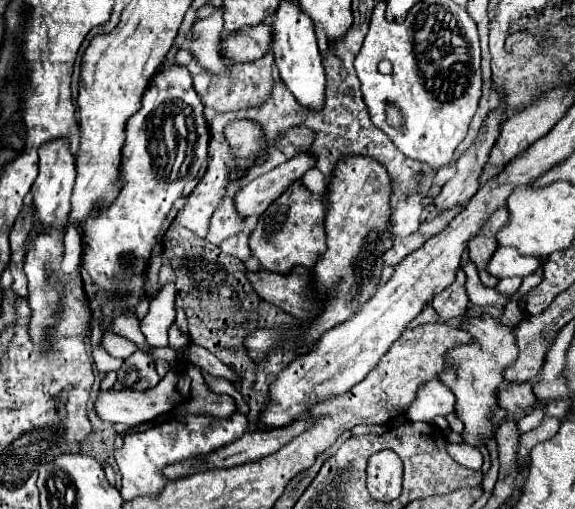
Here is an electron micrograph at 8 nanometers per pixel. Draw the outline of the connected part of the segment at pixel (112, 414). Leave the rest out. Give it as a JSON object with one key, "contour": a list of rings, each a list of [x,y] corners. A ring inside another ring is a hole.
{"contour":[[[169,371],[157,387],[147,389],[147,391],[117,391],[117,389],[109,389],[109,391],[99,391],[97,401],[95,401],[95,413],[101,421],[109,421],[109,423],[123,423],[127,427],[137,427],[141,423],[149,423],[155,417],[167,413],[173,409],[173,405],[181,403],[183,397],[179,395],[179,391],[175,391],[175,383],[177,383],[177,373]]]}

